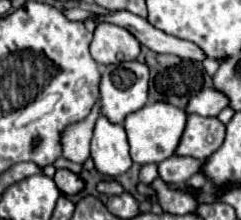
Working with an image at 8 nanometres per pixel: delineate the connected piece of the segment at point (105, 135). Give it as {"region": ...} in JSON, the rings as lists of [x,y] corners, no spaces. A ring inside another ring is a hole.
{"region":[[[100,115],[94,127],[92,161],[96,171],[106,177],[118,177],[132,167],[124,127],[110,123],[104,115]]]}

